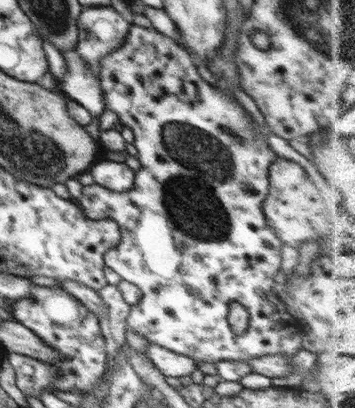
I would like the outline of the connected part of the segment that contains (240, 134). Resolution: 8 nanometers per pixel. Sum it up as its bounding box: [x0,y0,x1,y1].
[74,23,306,362]

